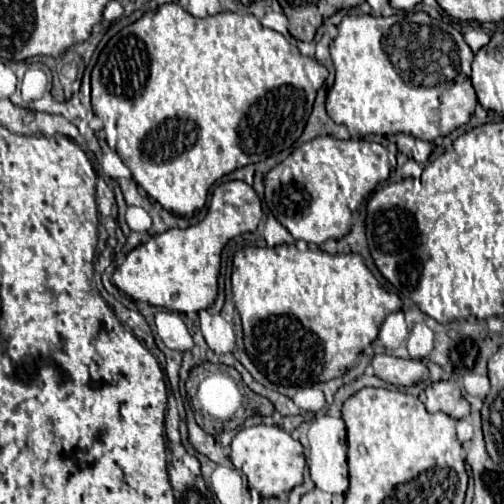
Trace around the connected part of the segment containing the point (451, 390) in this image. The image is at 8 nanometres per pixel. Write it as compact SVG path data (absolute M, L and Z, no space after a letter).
M454 380L434 382L426 388L426 410L446 412L452 418L464 418L470 414L470 404L462 396L462 390Z

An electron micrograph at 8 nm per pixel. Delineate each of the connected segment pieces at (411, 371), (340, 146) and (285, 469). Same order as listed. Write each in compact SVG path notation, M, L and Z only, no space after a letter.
M376 354L372 368L378 378L394 386L414 386L420 380L428 380L428 368L420 360L404 360L388 354Z
M318 136L304 142L266 174L264 202L294 240L320 246L330 238L340 240L350 232L354 212L389 177L390 171L389 152L381 144Z
M250 426L240 430L232 444L230 444L230 460L232 464L242 470L248 478L248 486L256 488L260 496L272 498L280 496L284 492L290 492L294 486L302 484L302 474L304 474L304 450L298 440L294 440L288 432L284 432L278 426Z

